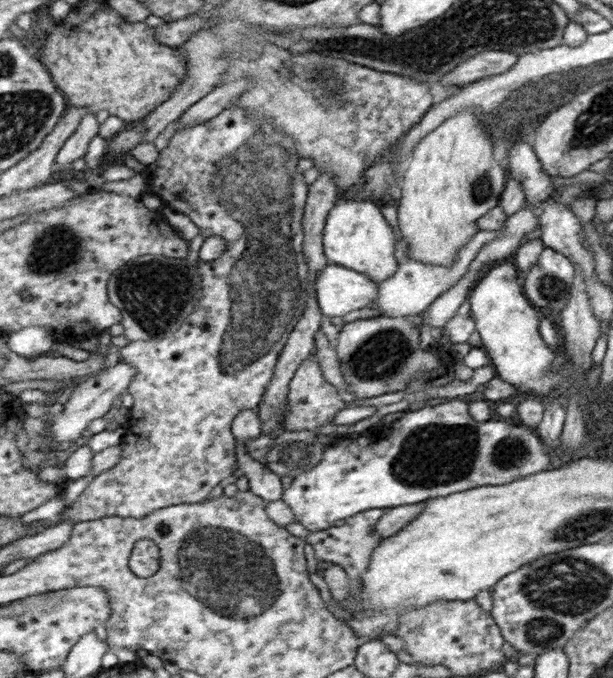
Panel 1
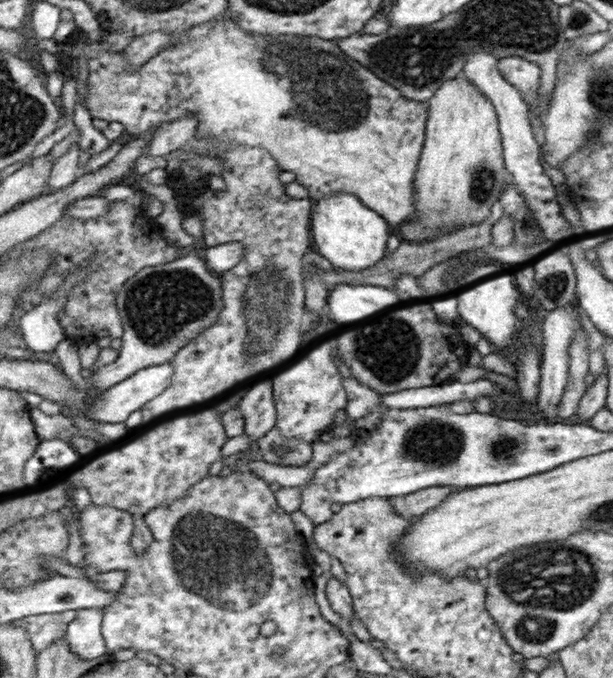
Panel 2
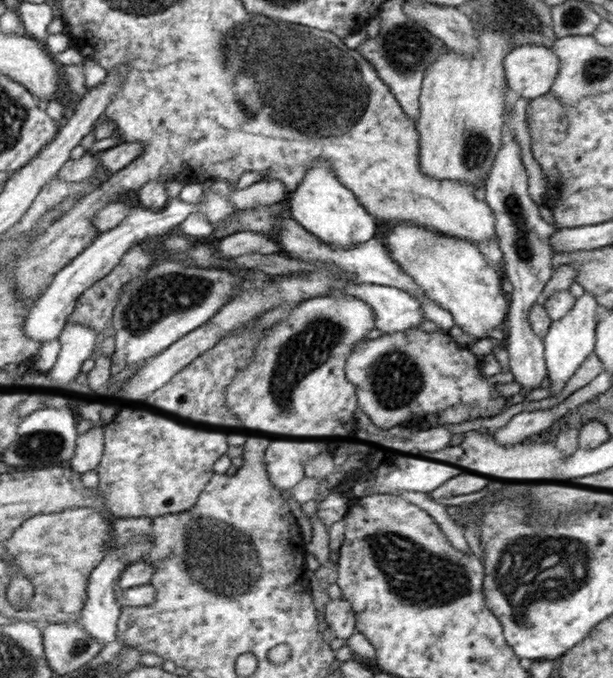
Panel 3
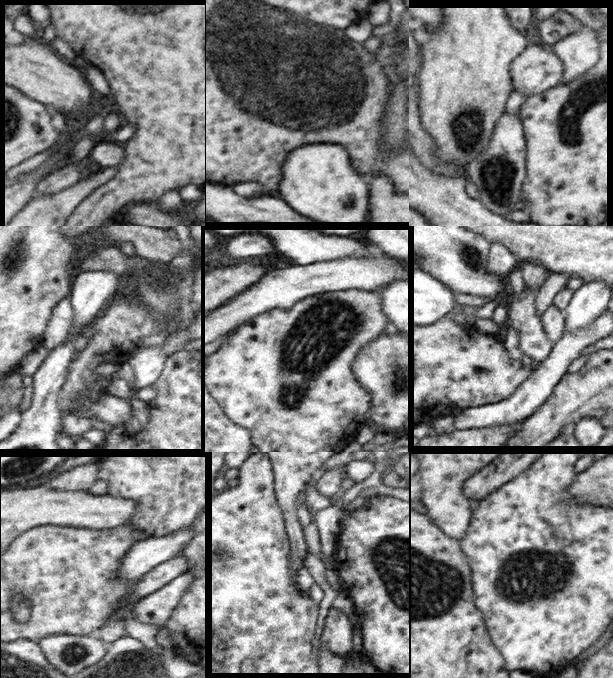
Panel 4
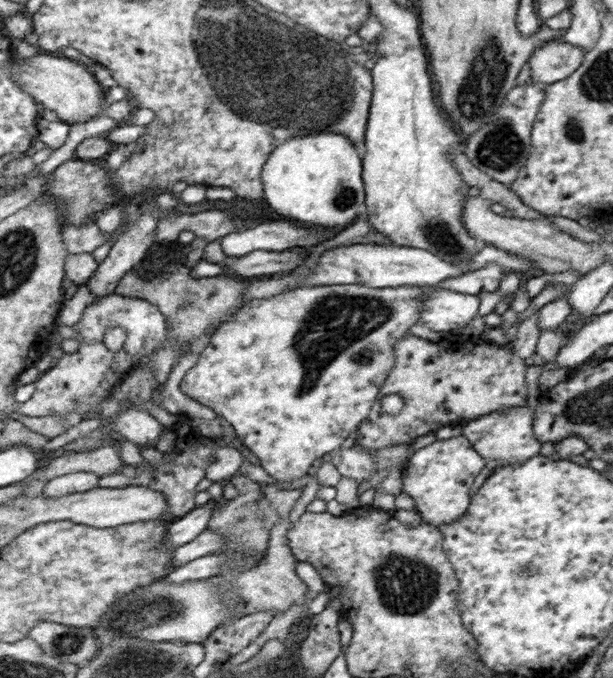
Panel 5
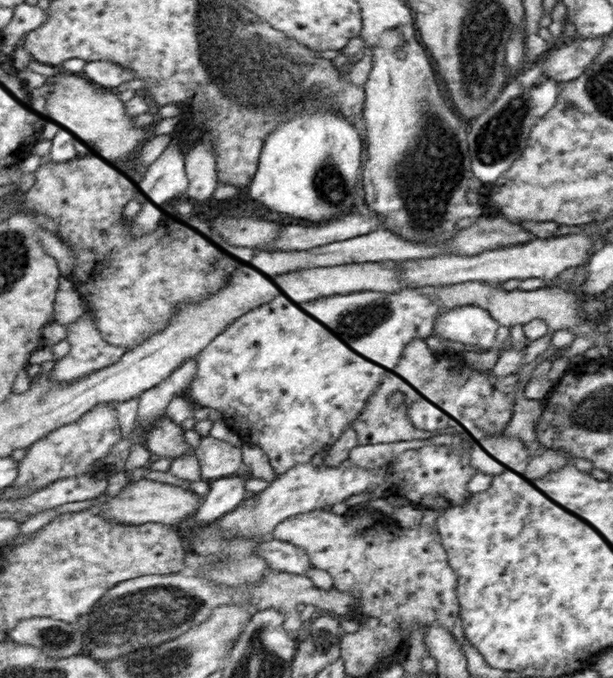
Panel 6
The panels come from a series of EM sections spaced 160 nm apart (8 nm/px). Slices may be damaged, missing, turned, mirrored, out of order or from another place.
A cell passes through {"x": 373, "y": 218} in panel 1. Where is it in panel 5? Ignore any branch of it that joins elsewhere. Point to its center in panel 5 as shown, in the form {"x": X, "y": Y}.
{"x": 318, "y": 178}

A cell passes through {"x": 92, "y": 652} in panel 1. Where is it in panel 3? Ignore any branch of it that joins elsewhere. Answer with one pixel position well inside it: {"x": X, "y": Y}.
{"x": 103, "y": 614}

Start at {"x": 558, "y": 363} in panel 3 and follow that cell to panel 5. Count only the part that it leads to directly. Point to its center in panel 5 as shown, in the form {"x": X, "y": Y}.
{"x": 587, "y": 292}

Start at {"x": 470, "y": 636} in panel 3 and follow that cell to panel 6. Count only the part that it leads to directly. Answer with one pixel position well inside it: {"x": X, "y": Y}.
{"x": 403, "y": 576}

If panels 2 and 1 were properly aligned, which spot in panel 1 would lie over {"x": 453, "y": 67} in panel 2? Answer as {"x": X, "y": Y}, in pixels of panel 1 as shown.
{"x": 450, "y": 59}

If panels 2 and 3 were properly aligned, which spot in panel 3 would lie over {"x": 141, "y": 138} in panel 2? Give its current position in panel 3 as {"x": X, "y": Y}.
{"x": 138, "y": 138}

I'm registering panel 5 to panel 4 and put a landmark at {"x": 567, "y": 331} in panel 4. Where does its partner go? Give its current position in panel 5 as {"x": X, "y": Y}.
{"x": 562, "y": 338}

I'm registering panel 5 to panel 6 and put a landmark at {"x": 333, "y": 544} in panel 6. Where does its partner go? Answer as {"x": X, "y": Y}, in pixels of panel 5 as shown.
{"x": 330, "y": 548}

